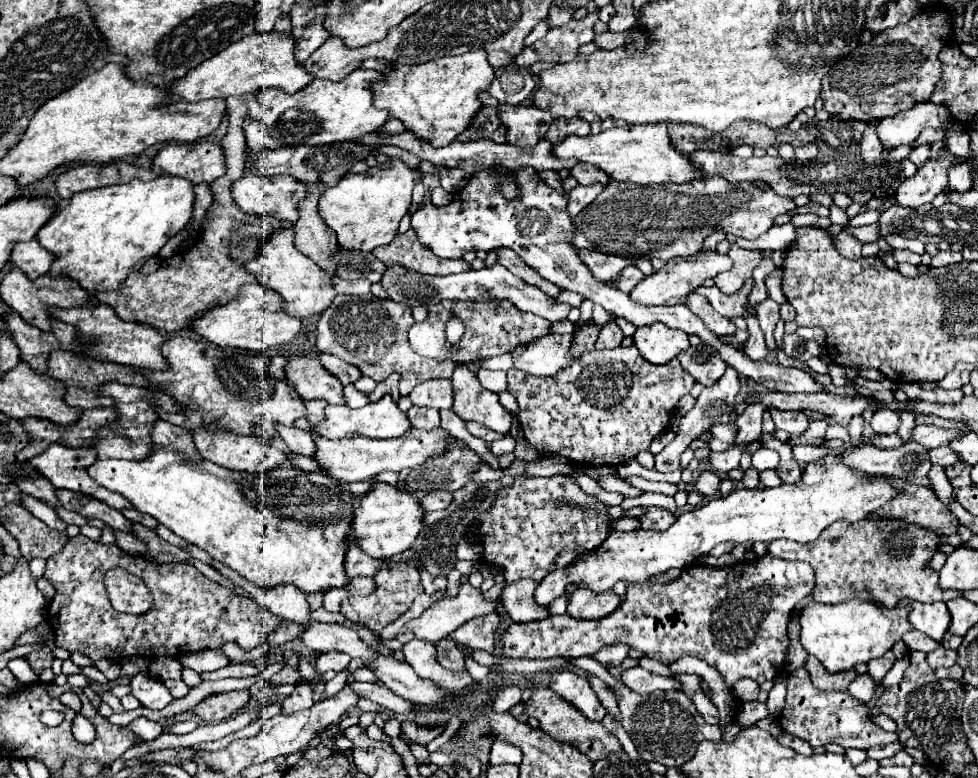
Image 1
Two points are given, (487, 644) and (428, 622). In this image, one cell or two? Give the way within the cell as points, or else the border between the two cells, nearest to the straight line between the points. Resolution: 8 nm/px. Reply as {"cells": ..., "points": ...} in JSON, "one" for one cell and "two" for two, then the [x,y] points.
{"cells":"two","points":[[449,637],[462,624],[478,616],[482,617],[496,611]]}

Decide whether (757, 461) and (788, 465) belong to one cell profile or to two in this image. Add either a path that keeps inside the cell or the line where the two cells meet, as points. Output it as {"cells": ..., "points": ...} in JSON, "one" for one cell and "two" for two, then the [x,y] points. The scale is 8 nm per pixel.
{"cells":"two","points":[[763,445],[766,448],[769,448],[770,450],[774,450],[774,452],[778,452],[778,456],[780,456],[780,464],[776,466],[776,469]]}

